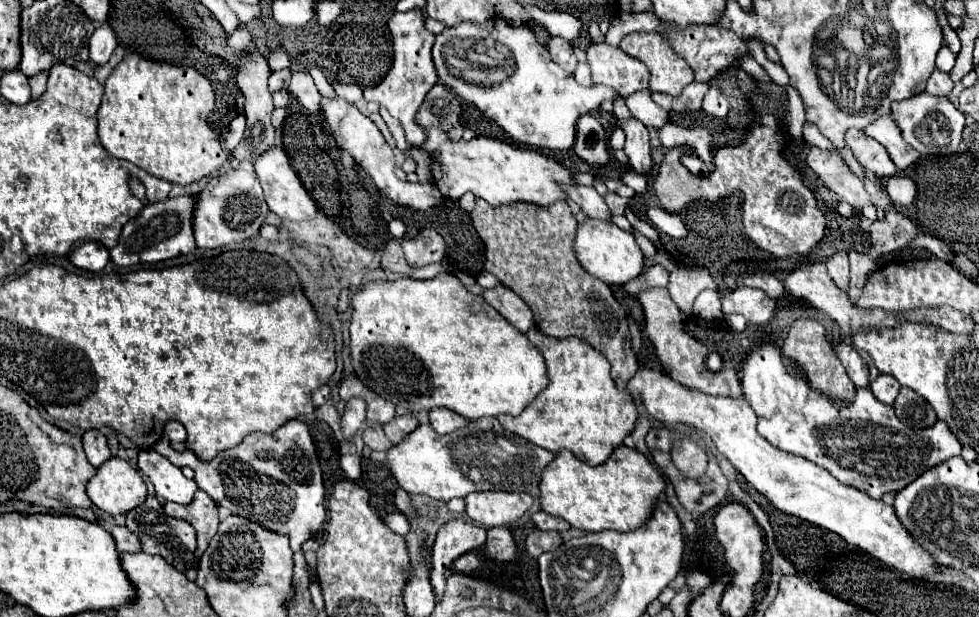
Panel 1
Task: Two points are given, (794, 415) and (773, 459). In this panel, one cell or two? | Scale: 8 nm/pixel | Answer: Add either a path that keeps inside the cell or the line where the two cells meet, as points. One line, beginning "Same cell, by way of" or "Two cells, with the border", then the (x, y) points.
Two cells, with the border (754, 409), (758, 418), (758, 433), (764, 439), (767, 439), (770, 445), (777, 447), (780, 451), (786, 451), (786, 453), (791, 453), (816, 463)

